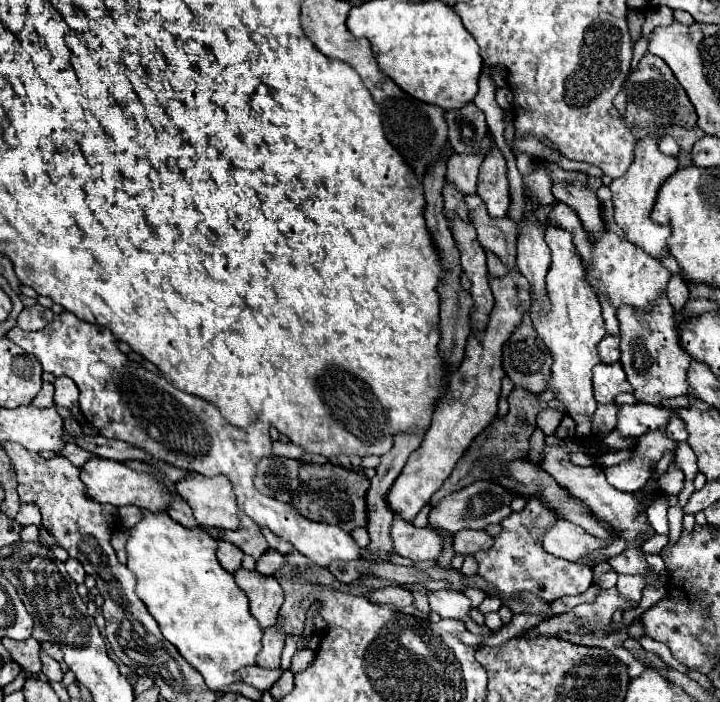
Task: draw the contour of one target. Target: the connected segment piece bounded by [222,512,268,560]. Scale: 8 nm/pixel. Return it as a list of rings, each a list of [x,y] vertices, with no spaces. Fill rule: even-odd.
[[[240,512],[240,520],[242,520],[242,528],[240,530],[228,530],[226,534],[222,534],[222,540],[226,536],[228,542],[236,544],[242,552],[246,552],[254,560],[258,560],[268,550],[268,542],[264,538],[260,526],[254,524],[254,520],[250,520],[244,512]]]

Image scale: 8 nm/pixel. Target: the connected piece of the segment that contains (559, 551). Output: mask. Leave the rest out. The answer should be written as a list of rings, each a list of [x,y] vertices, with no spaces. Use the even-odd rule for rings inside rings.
[[[558,518],[542,536],[542,546],[548,554],[570,562],[580,562],[586,554],[608,544],[608,540],[598,540],[584,532],[580,526],[562,518]]]

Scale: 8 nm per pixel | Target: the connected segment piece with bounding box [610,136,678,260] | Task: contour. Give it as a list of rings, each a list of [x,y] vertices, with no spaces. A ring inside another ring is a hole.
[[[646,138],[646,140],[638,140],[638,152],[634,156],[634,164],[632,168],[622,176],[616,178],[610,184],[612,190],[612,202],[614,202],[614,218],[618,222],[618,226],[624,230],[626,238],[636,244],[638,248],[642,248],[648,256],[654,256],[656,260],[662,260],[670,254],[668,248],[668,238],[670,238],[670,226],[662,226],[656,224],[650,218],[654,200],[656,200],[656,192],[662,186],[662,180],[666,180],[666,176],[674,174],[678,168],[678,160],[674,156],[666,156],[658,150],[658,138]]]

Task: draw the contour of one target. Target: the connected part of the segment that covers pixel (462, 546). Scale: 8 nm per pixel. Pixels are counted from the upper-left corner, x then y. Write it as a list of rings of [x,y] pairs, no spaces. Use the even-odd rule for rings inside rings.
[[[460,530],[454,534],[454,550],[458,554],[476,554],[478,550],[486,550],[492,544],[492,536],[484,530]]]

